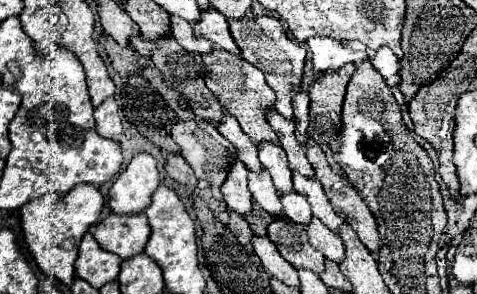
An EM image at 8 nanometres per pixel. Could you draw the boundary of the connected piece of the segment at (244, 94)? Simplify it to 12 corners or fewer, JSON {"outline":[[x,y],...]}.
{"outline":[[223,49],[203,55],[207,87],[257,145],[267,123],[275,91]]}

